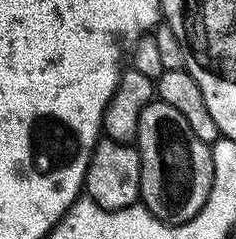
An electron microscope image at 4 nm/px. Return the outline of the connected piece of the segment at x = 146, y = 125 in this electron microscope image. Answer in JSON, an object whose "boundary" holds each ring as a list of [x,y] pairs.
{"boundary":[[[153,101],[141,109],[137,150],[141,161],[141,189],[139,197],[142,206],[152,211],[163,223],[184,223],[194,217],[201,205],[205,205],[205,197],[209,197],[209,189],[213,185],[213,157],[208,143],[193,134],[193,129],[185,122],[185,117],[172,109],[170,105]]]}

